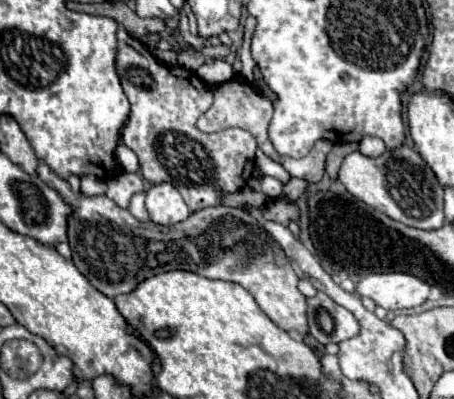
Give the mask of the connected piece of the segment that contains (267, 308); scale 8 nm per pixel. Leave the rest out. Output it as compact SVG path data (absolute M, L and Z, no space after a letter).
M38 163L38 177L52 189L56 189L64 201L74 207L68 219L68 243L72 249L72 261L78 271L106 297L114 299L122 293L132 293L144 279L172 269L192 271L206 279L222 279L242 285L252 293L260 309L284 331L308 333L306 297L298 291L298 275L292 271L282 247L268 237L260 221L242 209L234 207L206 207L196 211L176 227L162 227L152 221L140 223L128 209L118 207L106 195L82 197L72 193L70 185L56 177L56 173L44 163Z

